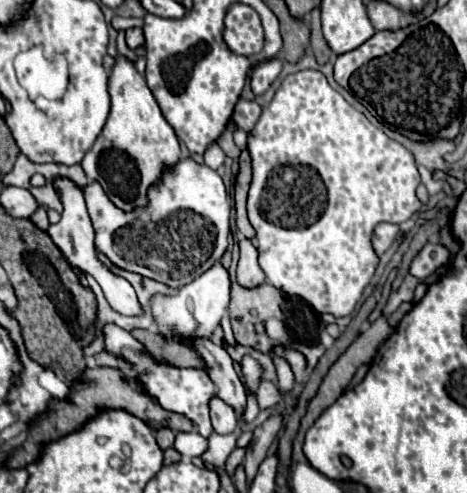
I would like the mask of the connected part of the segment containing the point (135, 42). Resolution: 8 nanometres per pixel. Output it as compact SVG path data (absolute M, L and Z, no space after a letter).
M134 27L134 29L128 29L126 31L126 43L132 51L136 51L138 47L144 47L144 31Z

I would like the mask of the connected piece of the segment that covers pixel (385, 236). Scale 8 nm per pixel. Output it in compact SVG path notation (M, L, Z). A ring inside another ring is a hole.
M380 223L376 229L374 229L374 235L372 235L372 247L376 251L376 255L382 255L396 239L398 235L398 225L392 225L392 223Z

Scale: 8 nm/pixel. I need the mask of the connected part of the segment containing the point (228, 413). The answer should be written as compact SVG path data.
M214 397L210 401L210 419L212 419L212 427L218 435L228 435L238 427L238 417L234 413L234 409L226 403L222 403L222 399Z

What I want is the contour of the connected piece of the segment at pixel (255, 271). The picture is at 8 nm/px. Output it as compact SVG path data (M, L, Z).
M238 237L240 261L238 261L238 283L244 287L256 287L264 283L264 271L258 265L258 253L250 239Z

